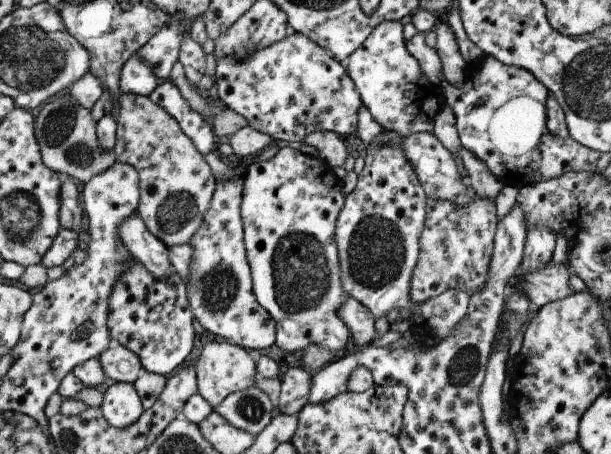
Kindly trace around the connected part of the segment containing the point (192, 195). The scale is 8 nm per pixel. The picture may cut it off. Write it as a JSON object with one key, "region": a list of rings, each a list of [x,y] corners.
{"region":[[[120,94],[112,149],[116,161],[137,170],[139,201],[136,214],[147,231],[167,247],[187,244],[203,221],[215,189],[214,175],[191,139],[159,105],[151,103],[148,96]]]}

